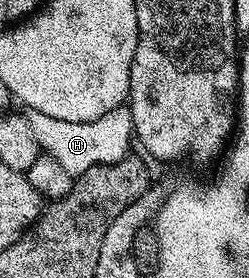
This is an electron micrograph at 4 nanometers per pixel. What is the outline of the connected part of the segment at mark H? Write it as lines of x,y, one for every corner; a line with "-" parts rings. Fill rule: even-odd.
123,106
114,110
108,110
102,118
96,118
92,122
64,122
64,118
51,118
47,112
29,110
25,113
28,126
32,126
32,134
36,134
36,142
39,149
45,155
56,158
68,174
77,178
92,166
101,164
115,164
125,156
131,155
130,140
135,139
134,123
129,107

